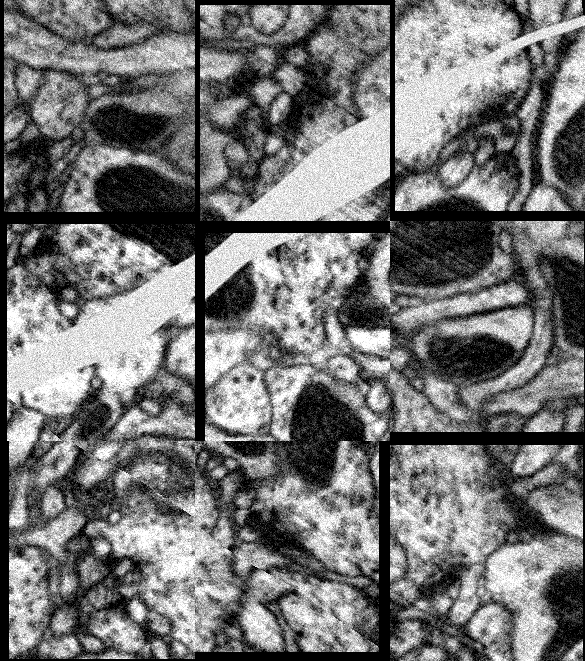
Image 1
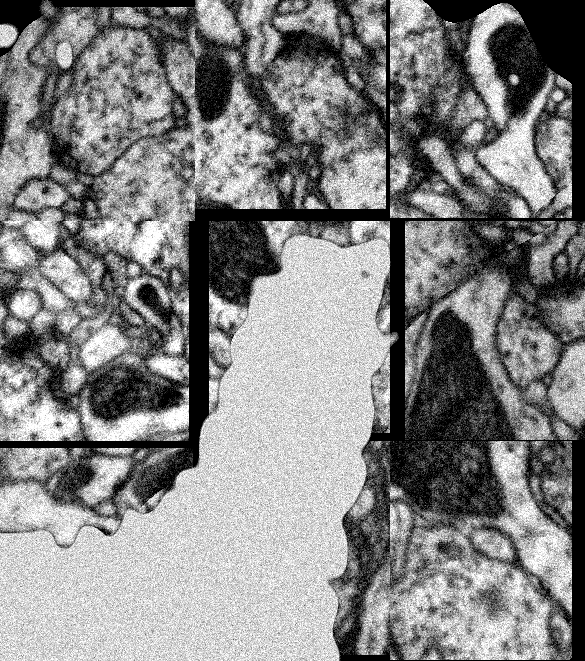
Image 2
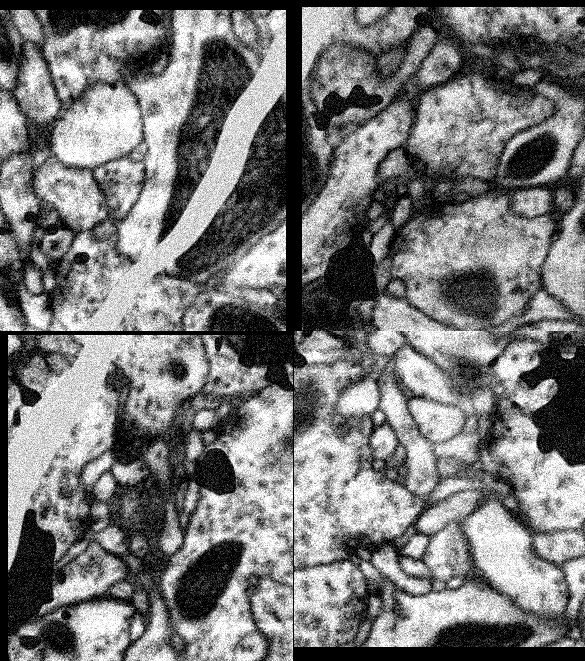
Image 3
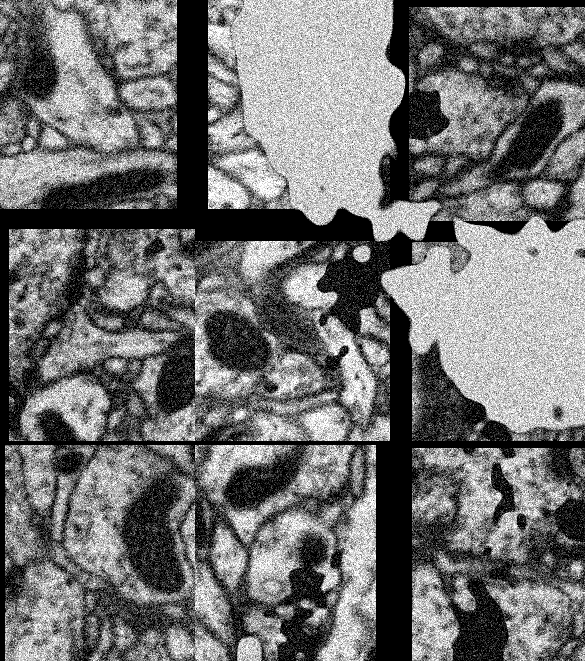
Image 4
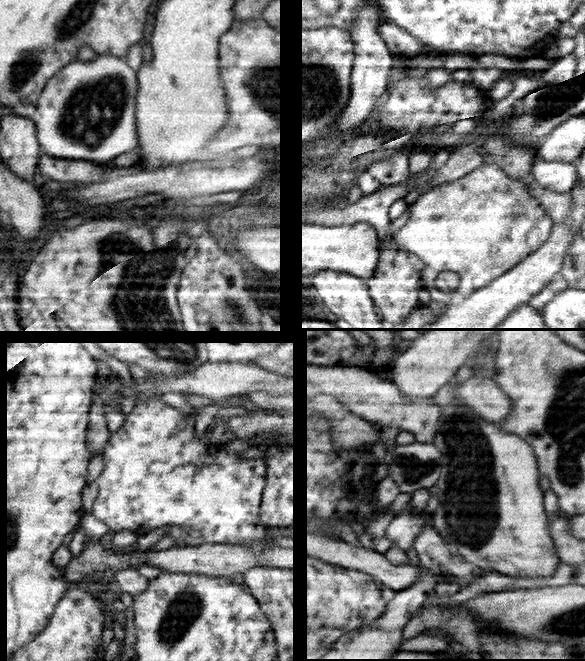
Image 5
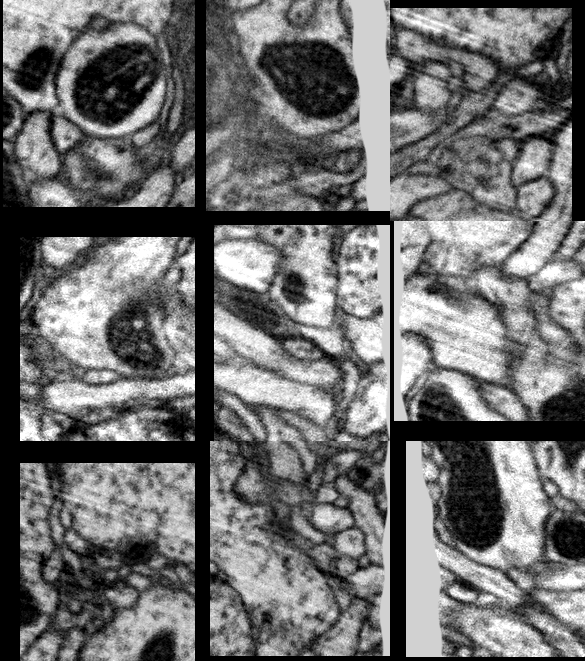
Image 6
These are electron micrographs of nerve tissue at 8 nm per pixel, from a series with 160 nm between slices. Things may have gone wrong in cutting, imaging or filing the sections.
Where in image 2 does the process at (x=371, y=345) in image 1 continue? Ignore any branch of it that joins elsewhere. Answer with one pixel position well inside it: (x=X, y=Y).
(x=178, y=370)

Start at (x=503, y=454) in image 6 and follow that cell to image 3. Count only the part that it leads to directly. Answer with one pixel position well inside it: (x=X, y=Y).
(x=501, y=546)

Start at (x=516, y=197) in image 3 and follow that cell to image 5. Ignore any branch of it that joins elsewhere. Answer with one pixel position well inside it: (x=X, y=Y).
(x=560, y=177)

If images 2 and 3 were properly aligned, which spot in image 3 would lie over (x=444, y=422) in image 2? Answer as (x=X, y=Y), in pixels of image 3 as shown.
(x=259, y=192)

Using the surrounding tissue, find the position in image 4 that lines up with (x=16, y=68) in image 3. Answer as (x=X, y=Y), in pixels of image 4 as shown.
(x=208, y=507)

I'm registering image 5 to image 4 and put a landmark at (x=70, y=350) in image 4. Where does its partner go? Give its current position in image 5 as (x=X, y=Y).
(x=83, y=567)

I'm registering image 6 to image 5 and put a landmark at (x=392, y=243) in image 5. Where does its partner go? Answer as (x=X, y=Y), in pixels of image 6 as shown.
(x=368, y=259)

